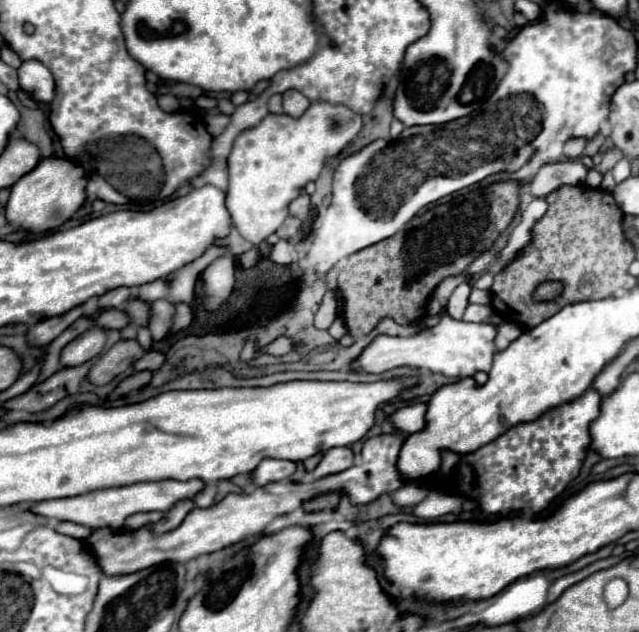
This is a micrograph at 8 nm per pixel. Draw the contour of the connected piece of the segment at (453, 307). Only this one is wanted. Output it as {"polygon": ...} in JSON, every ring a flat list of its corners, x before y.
{"polygon":[[465,279,465,281,459,283,459,285,455,287,455,291,451,293,445,311,447,311,453,319,461,319,463,313,465,313,465,309,467,309,467,305,469,305,469,295,471,295,471,283,469,283,469,279]]}

